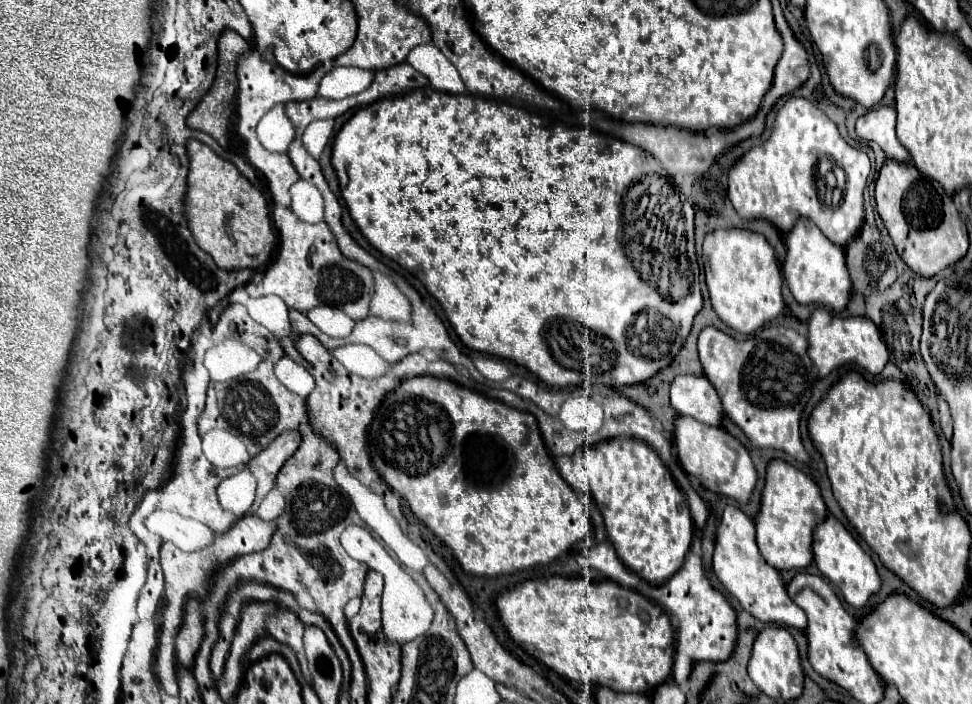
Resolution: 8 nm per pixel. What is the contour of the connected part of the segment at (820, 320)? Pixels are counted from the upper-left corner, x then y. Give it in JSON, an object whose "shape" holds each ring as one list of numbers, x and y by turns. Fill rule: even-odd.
{"shape":[[816,309,808,323,808,341,810,341,808,355,810,355,812,363,816,365,820,377,826,377,830,371,838,369,846,363,858,363,868,373,878,375,888,361,888,349,880,337,880,331,866,317,842,319,842,317,832,315,828,309]]}

